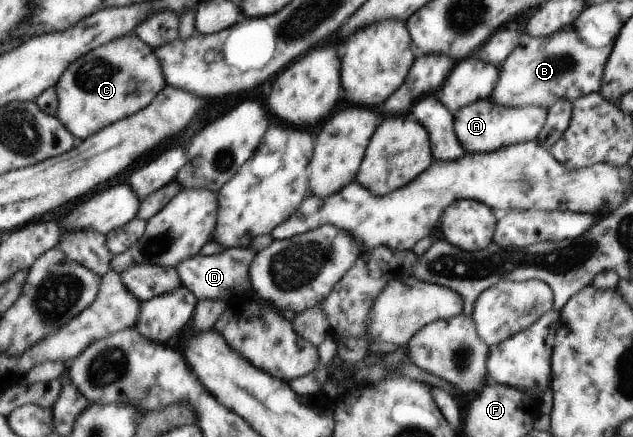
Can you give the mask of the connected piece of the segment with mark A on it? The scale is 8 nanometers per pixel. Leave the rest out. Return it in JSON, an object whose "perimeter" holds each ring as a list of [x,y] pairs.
{"perimeter":[[[483,98],[473,104],[467,104],[459,108],[459,112],[453,114],[453,131],[457,141],[465,152],[493,152],[501,146],[509,144],[519,144],[519,142],[529,142],[540,135],[544,129],[544,123],[547,118],[548,108],[539,108],[539,106],[525,106],[525,108],[505,108],[499,104],[493,104],[493,100]]]}

